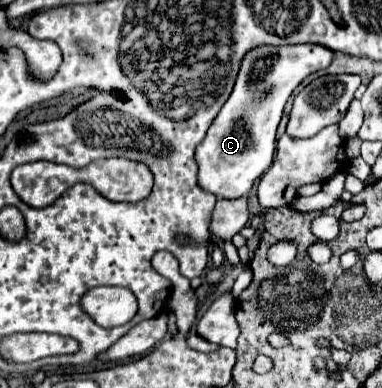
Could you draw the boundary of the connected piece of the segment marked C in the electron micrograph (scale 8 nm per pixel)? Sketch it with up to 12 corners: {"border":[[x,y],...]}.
{"border":[[262,45],[196,149],[200,187],[248,195],[322,45]]}

